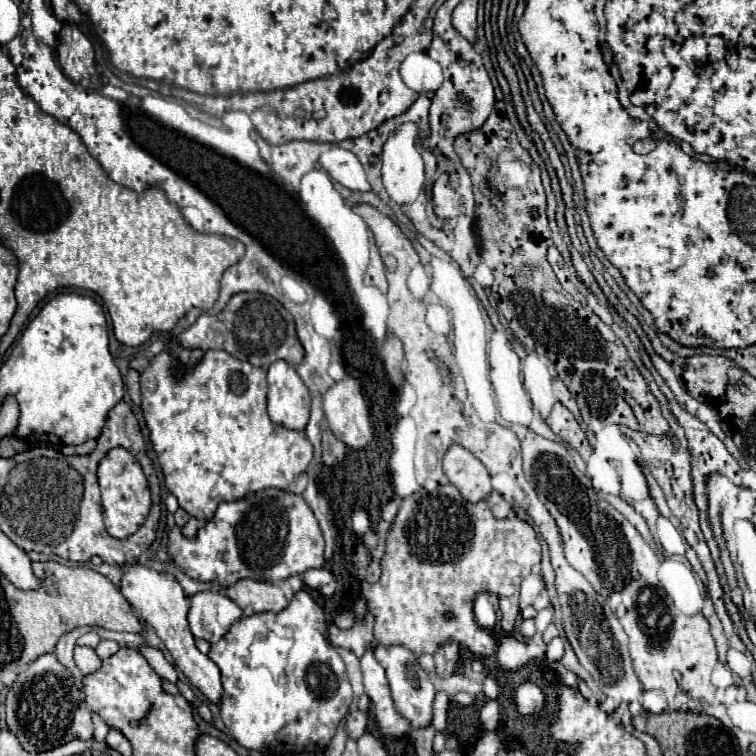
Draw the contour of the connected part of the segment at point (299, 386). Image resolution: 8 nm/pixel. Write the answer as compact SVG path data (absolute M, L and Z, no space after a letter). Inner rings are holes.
M277 360L267 370L267 412L273 424L289 430L305 430L309 422L309 392L297 370Z

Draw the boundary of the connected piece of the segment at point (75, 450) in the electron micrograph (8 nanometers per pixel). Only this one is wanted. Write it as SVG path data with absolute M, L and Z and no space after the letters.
M87 440L87 442L79 444L79 446L63 446L61 452L63 454L79 454L81 456L81 454L91 454L95 450L95 446L97 446L95 440Z

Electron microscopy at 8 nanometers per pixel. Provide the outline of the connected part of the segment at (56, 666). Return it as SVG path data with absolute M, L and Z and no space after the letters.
M43 654L31 662L15 680L5 702L9 732L17 736L27 752L47 752L75 738L91 740L91 710L85 706L83 694L73 682L71 672L57 662L53 654Z

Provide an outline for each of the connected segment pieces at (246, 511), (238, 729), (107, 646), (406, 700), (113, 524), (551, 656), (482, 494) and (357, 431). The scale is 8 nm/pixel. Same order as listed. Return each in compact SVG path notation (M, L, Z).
M275 488L261 490L257 494L251 494L235 502L221 502L217 506L215 516L197 532L195 538L191 540L185 538L181 534L181 528L173 526L169 530L169 540L167 540L167 552L177 568L181 568L193 580L219 580L219 584L223 584L225 588L243 578L279 582L293 574L303 574L311 568L321 568L323 546L325 546L323 534L303 496Z
M301 590L291 604L279 612L263 612L255 616L243 616L231 630L211 646L209 658L221 670L223 702L221 720L227 726L233 740L249 750L265 754L279 754L285 750L323 750L335 736L337 724L345 718L351 704L351 684L347 680L345 664L335 646L327 638L327 620L321 606Z
M101 640L101 642L99 642L99 646L95 648L95 652L97 652L97 656L99 656L101 660L103 660L103 658L113 656L117 650L119 650L119 644L117 644L117 642L113 642L113 640Z
M377 646L375 658L381 662L381 666L387 672L389 686L393 692L393 704L395 710L411 724L411 728L427 728L433 720L433 700L435 700L435 688L425 674L425 670L419 666L417 658L403 646Z
M113 448L99 464L99 486L103 496L103 516L107 534L113 538L127 538L137 532L137 528L145 522L151 508L151 494L147 478L141 470L141 464L135 456L125 448Z
M553 638L553 640L547 644L545 660L547 660L547 662L559 662L561 658L563 658L563 642L561 642L561 638Z
M453 444L443 456L443 470L457 486L463 500L481 502L491 494L491 476L487 468L463 446Z
M353 376L333 384L323 394L323 412L329 430L349 448L365 448L373 438L369 408L361 394L361 384Z

